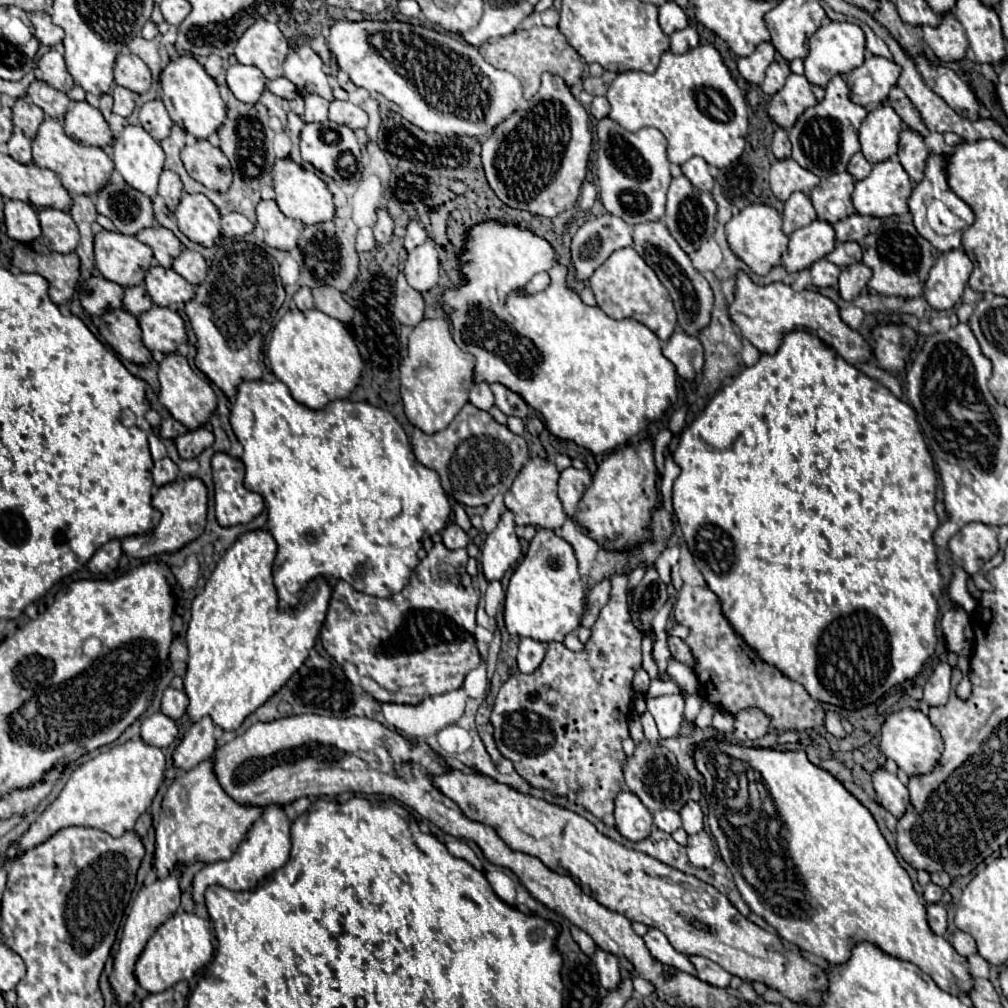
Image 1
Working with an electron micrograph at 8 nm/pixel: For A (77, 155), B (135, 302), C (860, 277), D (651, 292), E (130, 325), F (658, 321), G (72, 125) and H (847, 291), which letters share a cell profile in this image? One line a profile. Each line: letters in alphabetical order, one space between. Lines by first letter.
A
B
C H
D F
E
G

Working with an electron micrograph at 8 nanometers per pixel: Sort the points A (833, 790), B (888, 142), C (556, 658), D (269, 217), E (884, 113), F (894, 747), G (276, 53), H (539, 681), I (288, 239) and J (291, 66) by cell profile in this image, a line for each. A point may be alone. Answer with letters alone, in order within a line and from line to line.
A
B E
C H
D I
F
G
J

